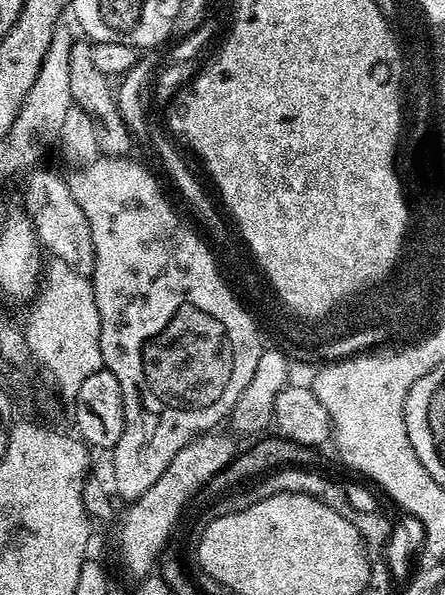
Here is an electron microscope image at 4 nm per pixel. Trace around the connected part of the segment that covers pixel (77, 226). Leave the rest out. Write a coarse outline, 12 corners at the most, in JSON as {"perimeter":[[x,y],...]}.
{"perimeter":[[53,171],[24,172],[23,210],[37,242],[92,276],[95,245],[83,209]]}

